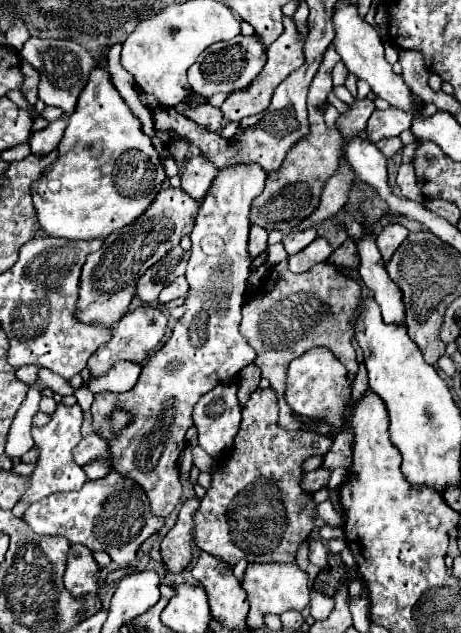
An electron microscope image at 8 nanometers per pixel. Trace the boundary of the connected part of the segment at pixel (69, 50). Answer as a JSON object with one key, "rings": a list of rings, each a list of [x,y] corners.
{"rings":[[[29,38],[27,44],[21,50],[21,58],[29,62],[39,74],[41,74],[41,84],[39,84],[39,98],[49,104],[49,106],[59,106],[65,114],[75,112],[77,98],[81,90],[85,88],[89,74],[93,68],[99,68],[101,62],[93,58],[83,46],[71,42],[71,40],[39,40],[39,38]]]}

